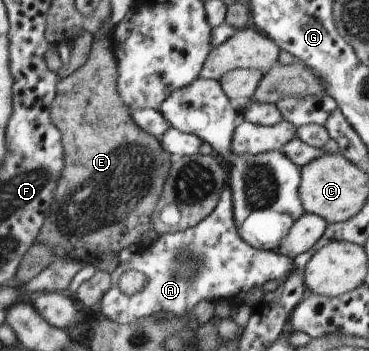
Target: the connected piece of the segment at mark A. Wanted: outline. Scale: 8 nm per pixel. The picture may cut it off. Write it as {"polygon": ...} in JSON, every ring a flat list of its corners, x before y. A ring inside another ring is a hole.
{"polygon":[[229,188,224,189,217,208,200,224,193,228,162,234,153,243,146,243,138,248,127,262,120,262,110,274,110,289,101,297,99,305,104,317,119,324,129,324,148,316,161,318,181,318,193,311,199,301,227,301,231,309,244,304,245,296,253,287,261,288,267,281,283,282,295,269,293,258,286,257,273,250,257,250,249,246,238,235,233,220,232,194],[135,270,145,276,145,285,134,295,124,295,119,291,118,280,122,273]]}

